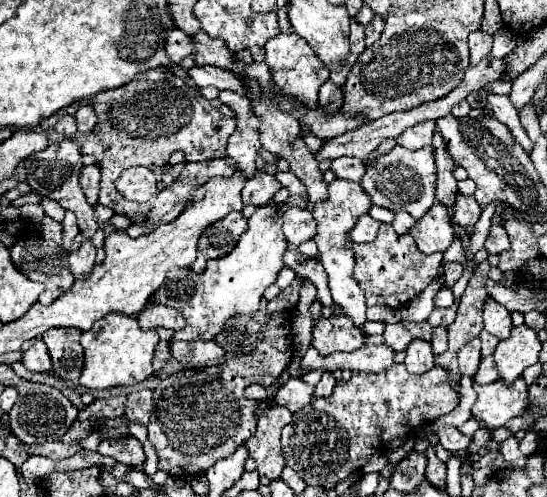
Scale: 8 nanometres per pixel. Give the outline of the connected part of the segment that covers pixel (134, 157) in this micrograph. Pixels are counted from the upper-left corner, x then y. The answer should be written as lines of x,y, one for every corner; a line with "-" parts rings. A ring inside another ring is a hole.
164,67
140,73
140,77
120,89
98,93
92,107
100,121
84,141
82,153
92,155
102,171
98,203
116,213
128,215
134,223
144,221
148,209
142,203
126,201
118,189
114,189
114,181
124,169
144,165
154,173
160,173
162,165
166,165
170,155
176,151
184,153
184,163
226,157
228,137
236,131
232,109
222,105
218,99
208,101
198,89
188,87
182,77
168,73
-
120,123
124,123
124,130
120,129

